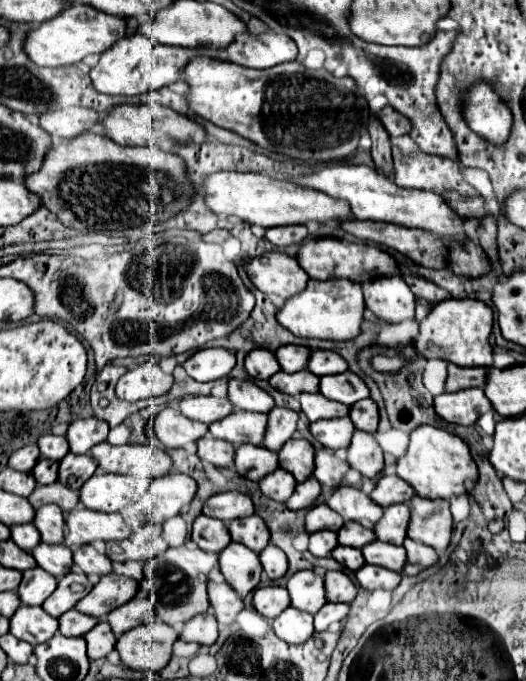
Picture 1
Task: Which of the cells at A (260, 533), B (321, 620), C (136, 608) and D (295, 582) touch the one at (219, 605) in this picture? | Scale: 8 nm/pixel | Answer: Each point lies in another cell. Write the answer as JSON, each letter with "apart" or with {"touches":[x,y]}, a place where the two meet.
{"A":"apart","B":"apart","C":"apart","D":"apart"}

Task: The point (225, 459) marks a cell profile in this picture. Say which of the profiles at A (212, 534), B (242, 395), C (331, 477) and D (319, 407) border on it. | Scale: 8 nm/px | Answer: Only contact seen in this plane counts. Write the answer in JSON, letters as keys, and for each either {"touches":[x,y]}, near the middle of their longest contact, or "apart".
{"A":"apart","B":"apart","C":"apart","D":"apart"}

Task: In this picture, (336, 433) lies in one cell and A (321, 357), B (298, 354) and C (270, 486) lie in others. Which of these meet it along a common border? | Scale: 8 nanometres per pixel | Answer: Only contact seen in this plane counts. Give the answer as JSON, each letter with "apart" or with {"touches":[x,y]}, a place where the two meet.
{"A":"apart","B":"apart","C":"apart"}

